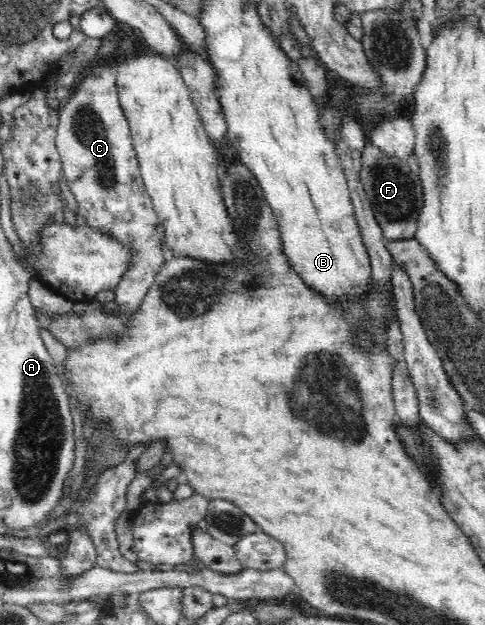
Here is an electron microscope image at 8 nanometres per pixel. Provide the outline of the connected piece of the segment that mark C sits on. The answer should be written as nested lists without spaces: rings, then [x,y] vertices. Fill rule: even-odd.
[[[101,60],[83,70],[82,75],[70,90],[69,98],[59,107],[56,146],[61,155],[63,175],[79,205],[79,215],[86,218],[86,223],[91,228],[114,236],[132,254],[130,267],[124,271],[120,284],[114,289],[117,308],[125,317],[132,317],[146,297],[147,291],[154,284],[158,270],[166,261],[162,251],[165,233],[141,176],[131,129],[120,105],[116,83],[117,75],[112,62]]]

